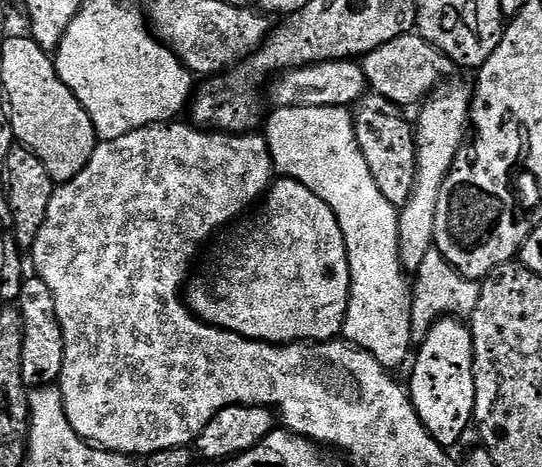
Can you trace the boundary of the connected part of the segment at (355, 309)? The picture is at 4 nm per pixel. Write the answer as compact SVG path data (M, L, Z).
M279 106L273 112L275 114L270 118L270 127L264 130L264 137L274 161L275 171L316 192L316 196L320 196L320 200L324 200L324 204L332 208L340 224L340 232L344 232L344 244L350 265L350 299L341 337L350 345L367 350L387 370L397 371L397 366L402 366L405 362L407 365L412 354L410 344L415 341L412 326L412 282L407 271L403 270L400 260L399 207L384 200L380 188L376 188L376 180L372 180L372 172L368 172L368 164L364 164L360 144L356 144L354 116L347 107Z

